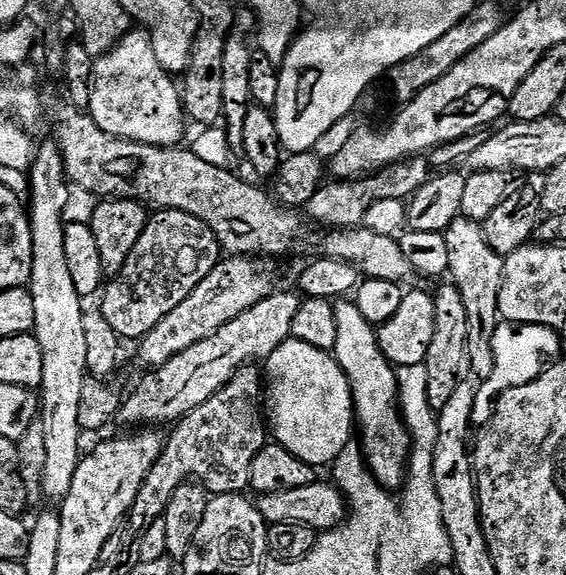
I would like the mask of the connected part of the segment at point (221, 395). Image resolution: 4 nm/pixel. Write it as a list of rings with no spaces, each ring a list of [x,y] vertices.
[[[250,364],[239,368],[211,400],[184,414],[170,430],[173,431],[165,438],[159,460],[155,460],[147,480],[143,480],[143,488],[139,488],[139,496],[135,496],[135,504],[128,515],[127,526],[136,532],[146,530],[151,519],[160,519],[175,488],[190,480],[196,480],[213,496],[240,494],[249,486],[251,464],[255,464],[255,456],[267,445],[262,367]]]

